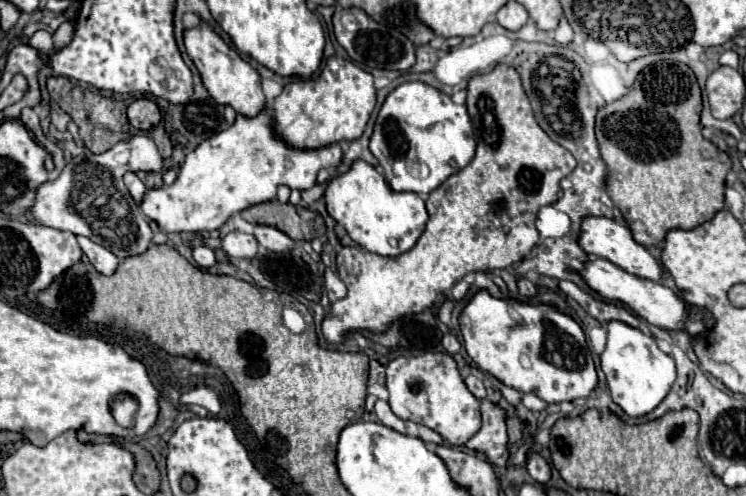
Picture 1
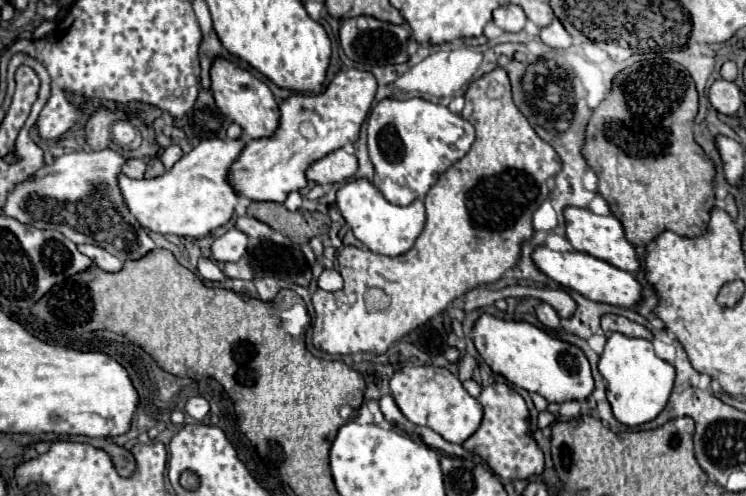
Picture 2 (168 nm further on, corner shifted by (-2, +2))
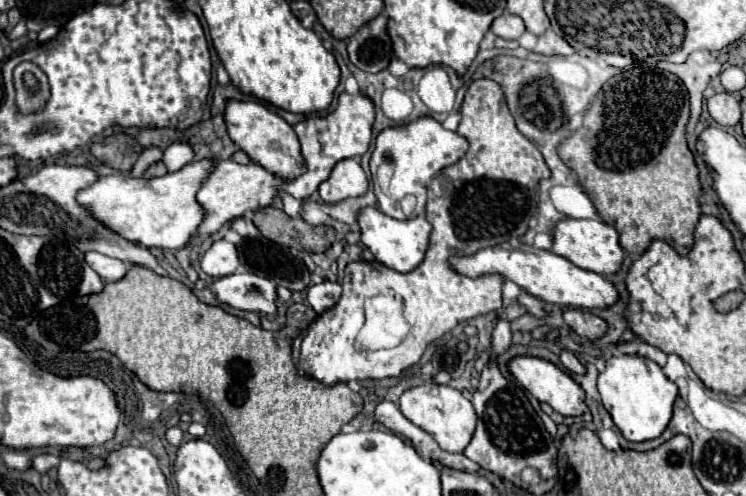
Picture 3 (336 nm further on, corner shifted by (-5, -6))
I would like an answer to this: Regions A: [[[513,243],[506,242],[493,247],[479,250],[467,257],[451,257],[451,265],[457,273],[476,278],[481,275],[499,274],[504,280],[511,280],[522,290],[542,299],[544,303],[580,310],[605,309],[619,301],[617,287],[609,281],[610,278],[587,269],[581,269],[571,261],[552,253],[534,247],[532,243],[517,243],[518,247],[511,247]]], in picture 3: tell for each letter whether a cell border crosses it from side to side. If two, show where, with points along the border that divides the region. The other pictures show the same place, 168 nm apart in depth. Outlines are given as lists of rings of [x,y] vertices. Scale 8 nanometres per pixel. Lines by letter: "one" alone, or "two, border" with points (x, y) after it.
A: one

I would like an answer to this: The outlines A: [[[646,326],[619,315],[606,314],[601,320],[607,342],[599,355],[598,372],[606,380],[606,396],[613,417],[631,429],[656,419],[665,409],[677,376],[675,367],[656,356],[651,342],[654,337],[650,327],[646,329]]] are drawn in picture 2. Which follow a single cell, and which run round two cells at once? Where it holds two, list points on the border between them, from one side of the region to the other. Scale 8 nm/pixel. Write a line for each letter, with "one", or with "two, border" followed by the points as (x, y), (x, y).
A: two, border (607, 335), (612, 332), (620, 332), (628, 336), (645, 338), (650, 341)

